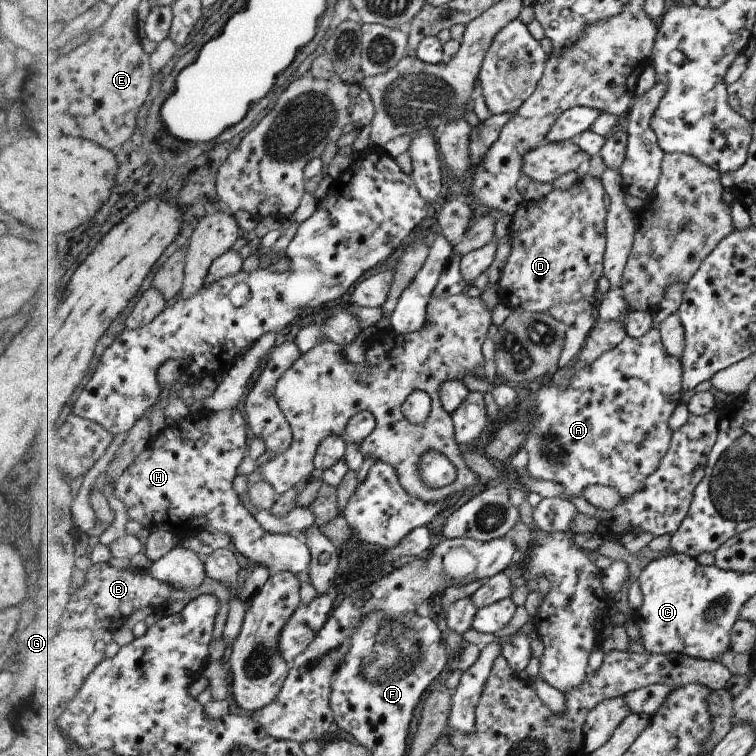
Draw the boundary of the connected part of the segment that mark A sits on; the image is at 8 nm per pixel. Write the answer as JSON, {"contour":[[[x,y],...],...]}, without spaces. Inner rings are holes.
{"contour":[[[655,326],[651,329],[651,332],[645,334],[641,338],[633,338],[631,336],[625,337],[625,340],[621,342],[616,349],[610,350],[608,353],[603,354],[597,362],[592,362],[591,366],[585,366],[581,370],[577,370],[567,388],[561,388],[557,386],[555,382],[548,382],[543,386],[537,388],[537,396],[535,396],[535,406],[531,408],[531,430],[529,430],[529,438],[525,440],[523,448],[528,452],[529,462],[525,467],[526,470],[531,472],[533,478],[541,478],[543,480],[553,480],[553,482],[559,482],[564,486],[563,498],[573,498],[573,496],[583,496],[585,494],[585,488],[591,486],[591,484],[602,484],[603,486],[611,486],[618,491],[618,494],[623,497],[632,497],[637,490],[644,488],[645,482],[648,480],[656,470],[660,469],[661,463],[668,453],[670,446],[672,445],[673,430],[669,428],[670,418],[679,404],[681,404],[681,398],[683,396],[683,365],[682,358],[672,356],[669,354],[669,350],[665,350],[665,344],[662,340],[662,334],[659,326]]]}

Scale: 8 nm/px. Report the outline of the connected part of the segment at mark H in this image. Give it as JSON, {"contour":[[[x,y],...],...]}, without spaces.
{"contour":[[[242,407],[235,410],[208,412],[201,409],[191,416],[167,425],[151,437],[150,444],[139,454],[115,485],[115,496],[124,504],[130,520],[149,530],[163,528],[178,535],[202,531],[229,534],[239,557],[267,566],[271,574],[283,571],[308,573],[312,551],[296,534],[267,532],[248,505],[245,496],[233,491],[237,468],[248,450],[248,420]]]}

